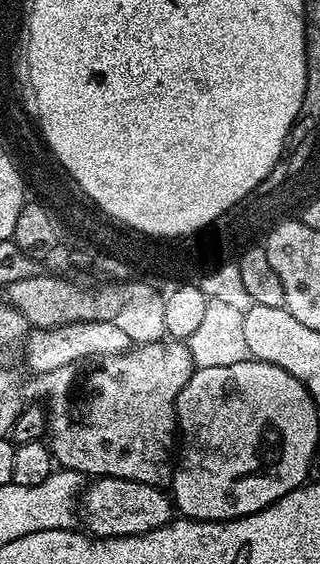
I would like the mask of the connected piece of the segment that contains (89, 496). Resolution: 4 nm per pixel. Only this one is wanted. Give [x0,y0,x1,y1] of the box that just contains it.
[78,477,172,539]

